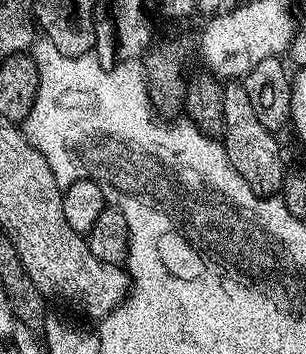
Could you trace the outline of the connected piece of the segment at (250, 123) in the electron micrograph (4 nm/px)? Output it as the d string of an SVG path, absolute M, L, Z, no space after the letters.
M228 83L223 86L224 102L222 115L224 116L224 135L222 144L230 163L234 163L234 171L250 183L250 187L261 197L271 197L279 194L284 188L284 157L280 154L280 145L276 142L277 134L271 129L262 127L258 115L250 103L250 95L246 95L243 83Z

